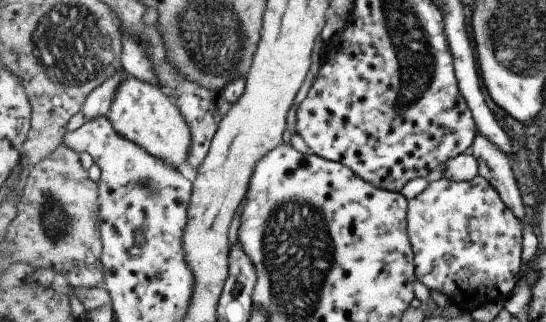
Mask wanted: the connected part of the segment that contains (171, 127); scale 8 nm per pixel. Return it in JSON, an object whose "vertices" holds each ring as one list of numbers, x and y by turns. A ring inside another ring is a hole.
{"vertices":[[128,76,120,85,107,117,121,136,164,160,170,167,178,169,189,161,193,142,191,125,184,119,179,105,162,87]]}

